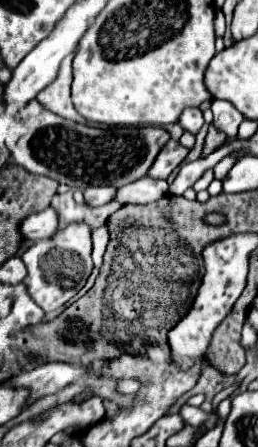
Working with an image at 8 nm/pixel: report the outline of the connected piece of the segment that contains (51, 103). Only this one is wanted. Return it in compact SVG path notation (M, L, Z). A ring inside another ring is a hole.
M70 53L62 65L60 65L60 71L58 71L58 77L48 85L44 87L36 99L40 105L44 105L48 111L68 119L68 121L78 121L78 123L84 123L84 119L80 119L80 115L76 113L72 101L70 101L70 83L72 83L72 57L74 53Z

